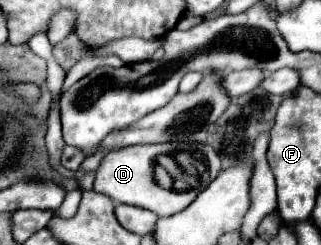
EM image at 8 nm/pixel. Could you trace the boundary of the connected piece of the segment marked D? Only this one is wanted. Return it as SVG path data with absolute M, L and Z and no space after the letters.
M157 143L157 145L131 145L131 147L123 147L123 149L117 149L117 151L109 151L99 167L95 169L95 181L93 181L93 191L113 199L115 205L119 203L125 203L125 205L133 205L133 207L145 207L149 211L153 211L155 215L159 217L169 217L173 213L179 213L183 211L193 199L195 195L209 183L217 177L219 173L219 163L217 163L217 157L215 161L209 161L211 169L209 169L209 177L205 177L205 183L201 183L199 187L195 189L189 189L189 191L167 191L163 187L157 185L155 177L153 177L153 161L157 155L161 153L175 153L179 151L179 145L177 143Z

